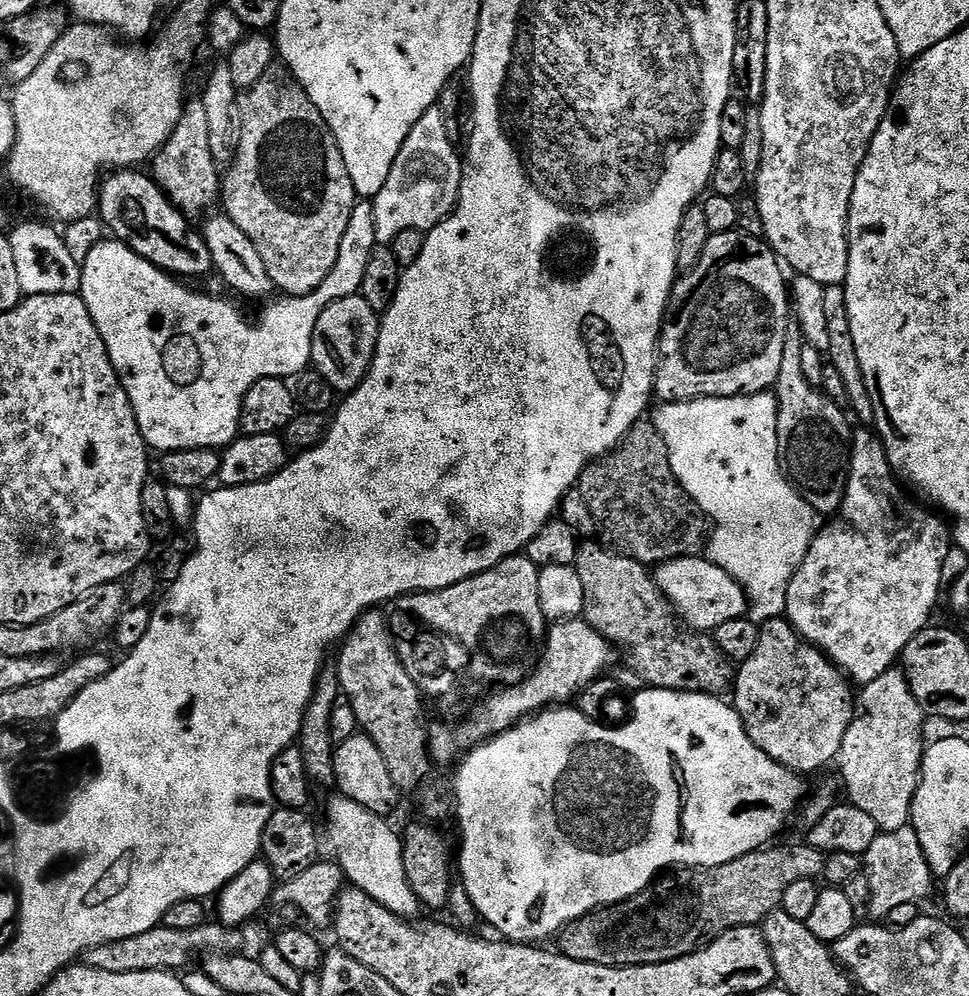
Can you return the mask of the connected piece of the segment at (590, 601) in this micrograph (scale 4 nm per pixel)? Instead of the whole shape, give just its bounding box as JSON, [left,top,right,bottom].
[574,542,734,696]

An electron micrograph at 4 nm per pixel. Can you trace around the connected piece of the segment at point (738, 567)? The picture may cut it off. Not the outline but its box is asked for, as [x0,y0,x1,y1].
[654,391,818,625]

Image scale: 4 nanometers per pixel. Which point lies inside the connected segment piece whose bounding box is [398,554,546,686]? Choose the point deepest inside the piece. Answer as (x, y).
(497, 613)

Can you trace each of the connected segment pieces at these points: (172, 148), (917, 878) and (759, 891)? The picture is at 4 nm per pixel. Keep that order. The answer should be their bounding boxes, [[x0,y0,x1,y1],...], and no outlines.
[[150,102,222,218],[862,826,934,918],[558,842,825,968]]

